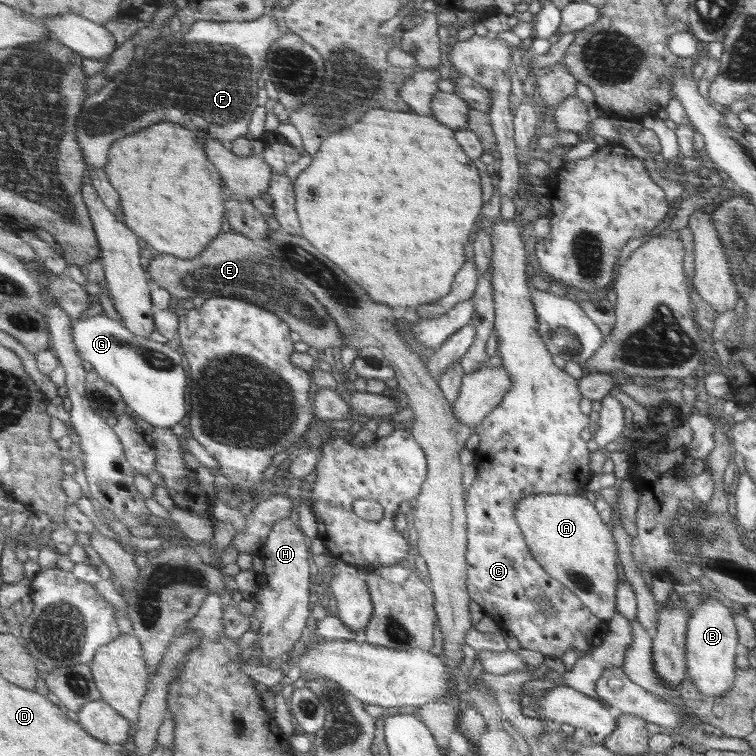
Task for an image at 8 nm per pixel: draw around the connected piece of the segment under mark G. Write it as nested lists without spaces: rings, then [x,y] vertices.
[[[95,315],[86,319],[75,318],[71,323],[71,333],[84,364],[100,377],[115,386],[124,402],[153,427],[170,429],[186,416],[184,390],[186,372],[182,368],[180,352],[172,350],[166,343],[144,340],[122,323]]]

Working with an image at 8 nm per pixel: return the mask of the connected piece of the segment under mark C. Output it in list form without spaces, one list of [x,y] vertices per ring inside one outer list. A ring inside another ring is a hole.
[[[497,218],[494,221],[494,226],[492,226],[492,238],[490,238],[490,243],[492,243],[492,289],[494,289],[494,312],[495,321],[493,324],[493,330],[498,336],[498,346],[497,353],[498,356],[502,358],[504,369],[508,370],[508,373],[514,379],[514,386],[510,388],[510,391],[503,396],[500,404],[483,420],[482,423],[478,423],[473,426],[475,432],[480,436],[478,449],[474,451],[473,462],[475,463],[477,475],[475,480],[472,481],[470,486],[470,491],[468,492],[467,504],[467,588],[470,590],[471,600],[477,602],[481,607],[486,616],[490,617],[498,626],[498,630],[502,634],[510,632],[516,636],[516,640],[520,643],[521,648],[526,648],[526,650],[536,650],[544,656],[556,656],[556,658],[562,658],[567,654],[567,651],[571,648],[579,650],[581,656],[586,656],[591,650],[598,648],[602,644],[604,637],[609,628],[609,621],[600,619],[591,612],[591,609],[587,607],[577,597],[573,592],[570,592],[559,580],[552,577],[532,556],[531,549],[528,548],[526,538],[523,536],[523,531],[519,527],[519,521],[515,517],[515,509],[518,507],[520,501],[523,500],[525,496],[532,496],[533,494],[577,494],[576,492],[581,492],[586,490],[583,486],[586,486],[592,478],[592,470],[590,470],[590,450],[588,450],[588,444],[580,438],[580,432],[586,430],[590,426],[590,418],[584,416],[578,408],[580,400],[582,400],[582,393],[579,391],[579,384],[572,378],[572,375],[562,372],[558,366],[552,364],[552,356],[548,354],[544,342],[542,342],[543,337],[539,335],[538,330],[538,320],[536,318],[535,304],[532,301],[532,296],[528,292],[528,284],[526,284],[526,268],[524,268],[524,244],[518,236],[518,230],[516,230],[516,224],[514,221],[503,221]],[[537,596],[545,596],[547,600],[551,601],[551,610],[541,611],[539,604],[536,604]]]

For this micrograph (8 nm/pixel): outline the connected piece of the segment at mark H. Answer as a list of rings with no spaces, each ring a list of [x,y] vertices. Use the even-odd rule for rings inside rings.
[[[289,518],[276,520],[271,531],[267,534],[259,556],[264,562],[264,572],[257,575],[258,591],[252,600],[258,598],[260,605],[255,608],[254,629],[260,636],[260,646],[263,650],[264,658],[279,657],[281,654],[287,653],[300,640],[302,632],[308,617],[311,614],[309,604],[310,598],[310,564],[308,563],[309,540],[304,533]]]

